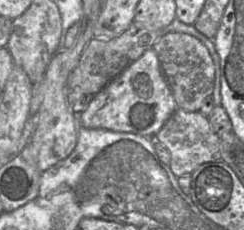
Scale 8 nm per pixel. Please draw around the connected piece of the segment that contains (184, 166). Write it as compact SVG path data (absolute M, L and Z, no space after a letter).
M177 108L159 132L154 137L149 138L154 138L154 140L163 144L170 152L171 160L169 166L176 177L192 174L203 163L221 160L220 137L212 130L208 118L203 116L200 111L188 112Z

